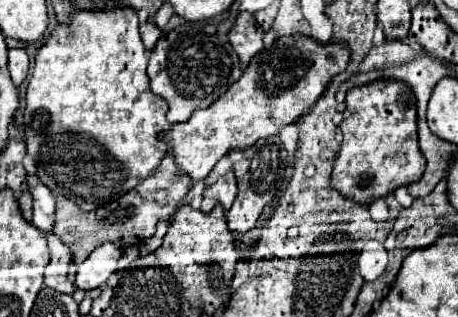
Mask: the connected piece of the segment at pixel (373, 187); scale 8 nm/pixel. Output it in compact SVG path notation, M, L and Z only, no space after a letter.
M374 81L364 87L354 87L346 95L344 119L340 131L344 135L338 157L332 169L332 187L350 201L370 205L394 193L398 187L408 187L424 173L424 157L416 137L416 99L404 83Z

